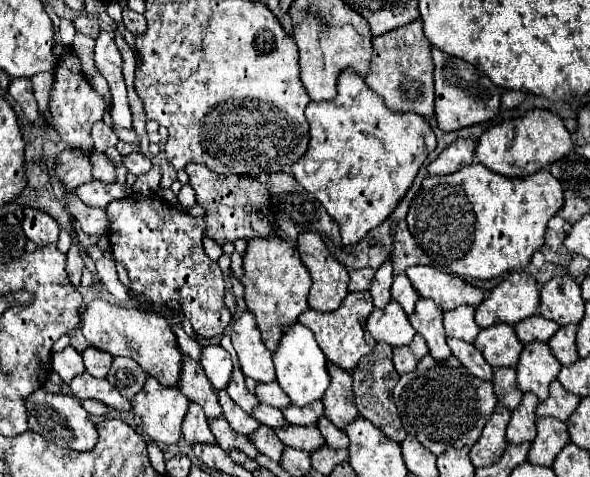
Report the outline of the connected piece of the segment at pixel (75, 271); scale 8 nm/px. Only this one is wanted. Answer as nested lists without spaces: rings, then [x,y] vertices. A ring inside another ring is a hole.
[[[72,246],[72,248],[66,252],[66,258],[68,258],[68,262],[66,262],[68,278],[70,278],[70,282],[72,282],[74,286],[78,286],[78,284],[80,284],[82,270],[84,270],[84,262],[82,262],[82,256],[80,256],[78,248],[76,248],[76,246]]]

